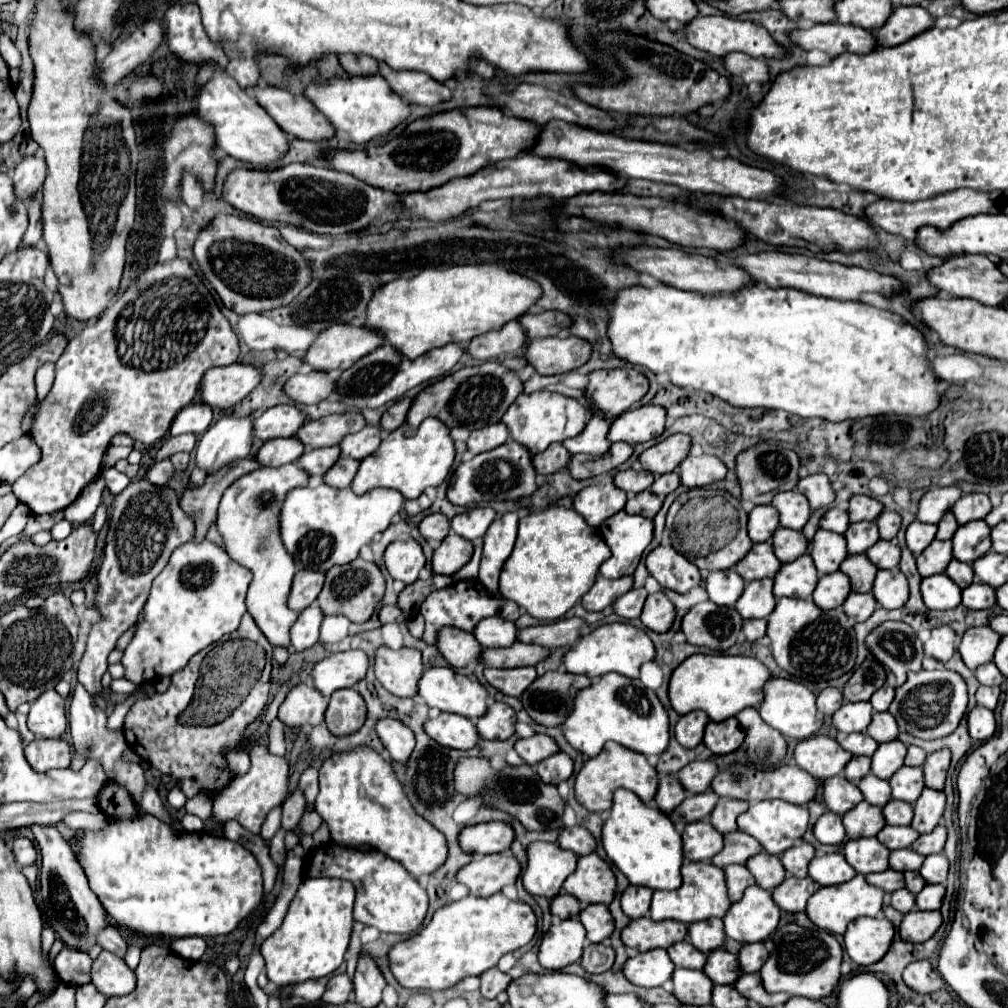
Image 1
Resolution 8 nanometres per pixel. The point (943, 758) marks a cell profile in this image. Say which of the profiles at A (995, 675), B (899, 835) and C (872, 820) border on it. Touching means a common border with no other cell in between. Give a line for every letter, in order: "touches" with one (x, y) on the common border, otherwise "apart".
A: apart
B: apart
C: apart

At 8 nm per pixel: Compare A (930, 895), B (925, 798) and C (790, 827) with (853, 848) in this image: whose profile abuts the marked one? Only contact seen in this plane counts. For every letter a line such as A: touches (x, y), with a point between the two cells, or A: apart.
A: apart
B: apart
C: apart

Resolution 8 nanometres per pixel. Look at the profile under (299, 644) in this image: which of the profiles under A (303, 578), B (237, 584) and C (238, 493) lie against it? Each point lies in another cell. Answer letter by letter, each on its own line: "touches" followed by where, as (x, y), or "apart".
A: touches (307, 607)
B: apart
C: touches (289, 632)

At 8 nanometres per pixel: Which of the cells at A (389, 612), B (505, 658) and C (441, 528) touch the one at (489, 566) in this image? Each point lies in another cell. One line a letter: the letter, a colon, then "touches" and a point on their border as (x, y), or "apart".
A: apart
B: apart
C: apart

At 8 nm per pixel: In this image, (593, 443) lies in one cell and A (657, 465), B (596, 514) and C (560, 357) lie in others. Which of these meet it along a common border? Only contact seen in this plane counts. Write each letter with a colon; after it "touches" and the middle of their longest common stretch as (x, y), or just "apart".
A: apart
B: apart
C: apart

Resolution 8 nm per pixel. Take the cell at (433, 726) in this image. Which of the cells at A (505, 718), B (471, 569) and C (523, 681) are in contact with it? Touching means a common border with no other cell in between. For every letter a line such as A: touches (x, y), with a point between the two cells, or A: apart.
A: touches (477, 729)
B: apart
C: apart

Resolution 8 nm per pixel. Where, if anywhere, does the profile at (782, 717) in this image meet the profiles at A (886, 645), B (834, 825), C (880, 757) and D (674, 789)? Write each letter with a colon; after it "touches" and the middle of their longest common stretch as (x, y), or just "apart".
A: apart
B: apart
C: apart
D: apart

